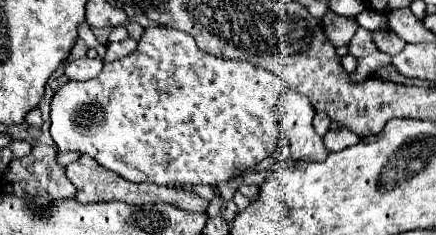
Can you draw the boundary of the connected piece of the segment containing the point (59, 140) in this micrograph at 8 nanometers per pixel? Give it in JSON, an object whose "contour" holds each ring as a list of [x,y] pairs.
{"contour":[[[146,27],[138,49],[130,57],[104,63],[102,73],[90,81],[68,81],[52,97],[50,133],[56,147],[90,155],[99,165],[133,183],[156,185],[220,185],[274,153],[282,133],[278,127],[278,99],[282,81],[244,61],[228,61],[198,49],[196,41],[170,27]]]}

